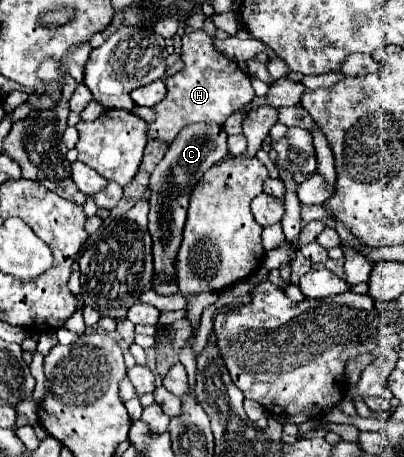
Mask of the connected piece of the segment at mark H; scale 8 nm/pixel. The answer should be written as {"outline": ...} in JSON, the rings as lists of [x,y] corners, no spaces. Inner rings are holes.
{"outline":[[[203,29],[191,31],[181,37],[183,71],[167,79],[167,97],[153,107],[155,121],[149,123],[147,137],[171,145],[179,131],[191,123],[219,123],[223,125],[229,115],[245,109],[253,99],[251,77],[239,65],[215,47],[215,37]]]}

